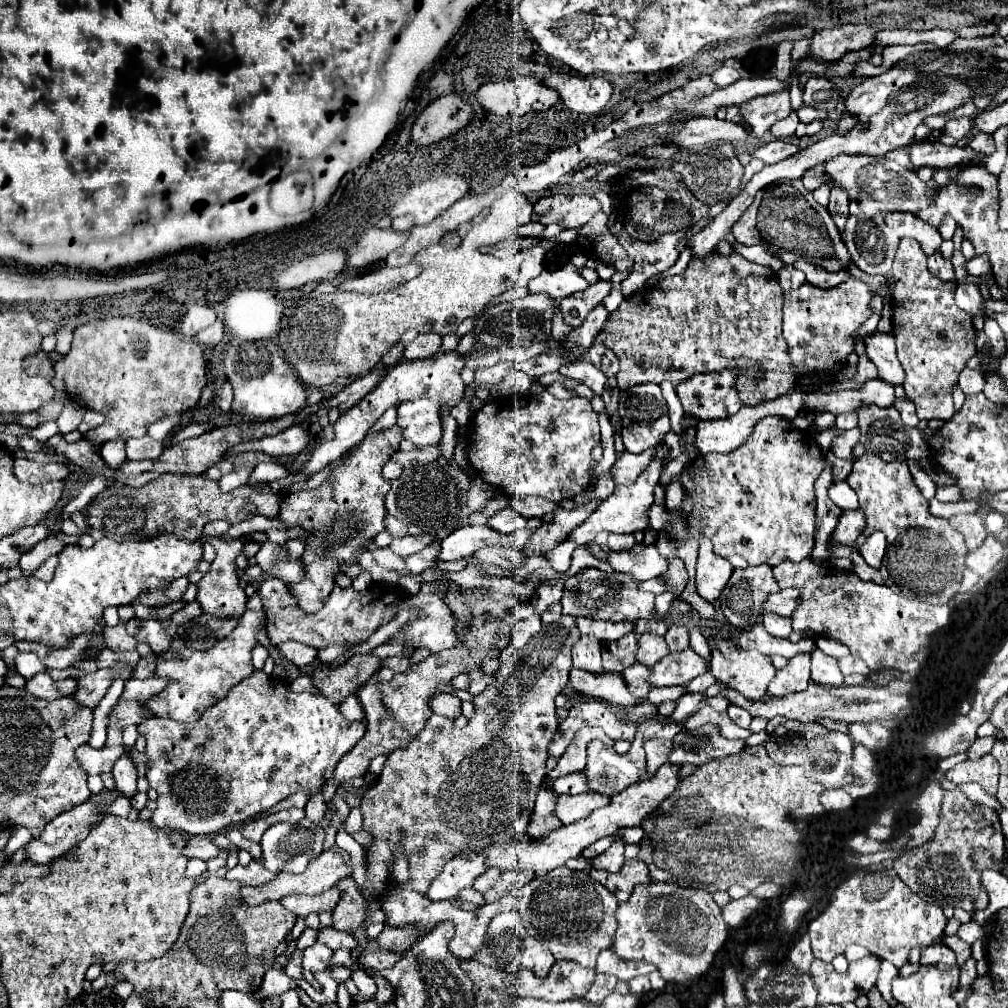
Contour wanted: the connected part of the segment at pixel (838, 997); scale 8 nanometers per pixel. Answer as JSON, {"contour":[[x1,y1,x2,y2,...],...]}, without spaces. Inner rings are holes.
{"contour":[[871,954,857,962,851,962,845,974,835,972,833,966,823,960,815,960,809,970,809,976,813,978,813,984,819,992,817,1004,855,1002,857,996,867,994,875,986,877,974,879,974,879,958]]}

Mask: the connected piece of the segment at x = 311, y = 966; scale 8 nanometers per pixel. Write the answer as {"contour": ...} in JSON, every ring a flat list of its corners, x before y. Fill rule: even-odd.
{"contour":[[315,942,313,946,309,946,309,948,303,950,303,968,311,970,311,972,325,970,329,966,331,956,333,956,333,952,325,944]]}

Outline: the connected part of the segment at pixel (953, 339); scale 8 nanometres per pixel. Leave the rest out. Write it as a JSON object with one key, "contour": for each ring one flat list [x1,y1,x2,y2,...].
{"contour":[[913,238,899,242,893,260,893,336,897,340,899,362,905,368,905,396,917,406,919,420,951,420,955,414,951,390,965,362,977,352,977,332,971,316,955,306,953,294,957,284,937,280,927,272,925,260,925,252]]}

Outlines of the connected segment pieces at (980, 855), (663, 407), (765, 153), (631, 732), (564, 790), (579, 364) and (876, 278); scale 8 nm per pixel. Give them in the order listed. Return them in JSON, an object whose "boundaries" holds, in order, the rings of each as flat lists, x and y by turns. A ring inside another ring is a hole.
{"boundaries":[[[973,850,973,860,975,860,975,870,981,872,985,868,995,868,999,870,999,866,991,860,991,854,985,852,985,850]],[[647,382,647,384,641,384,641,386,633,386,633,390,621,392,619,416,623,420,623,430,621,430,623,444,625,444,625,448,629,452,635,452,635,454,661,444,665,434,671,430,667,402,661,396,661,388,657,384,653,384,653,382]],[[770,132,770,142,759,144,753,148,753,156,763,160,765,164,775,164,791,154,795,154,799,148,791,142,784,142,786,138,775,138],[773,141,773,142,772,142]],[[587,700,587,702,575,702,569,710,569,716,559,724,559,730,549,744,549,754,559,758,563,750,571,742,571,732,577,732,581,726,601,726,605,734,611,740,629,740,633,742,635,736,635,724,633,722,623,722,609,704,601,700]],[[585,770,581,772,571,772,567,776,561,776,561,778,547,778,545,780,545,786,553,788,557,794,579,794,579,792,593,792,591,786,589,786,589,778,585,774]],[[577,358,571,366,563,366,559,372,565,374,565,376,569,376,569,378,575,378,575,380,583,382,595,394,603,394,603,388,605,388,607,378,605,378,605,374,599,368,595,368,585,358]],[[851,261,851,264,849,264,849,270,851,276,854,278,861,280,862,282,873,285,875,287,882,286,886,282,886,278,883,275,869,275,861,270,859,270,855,264]]]}

